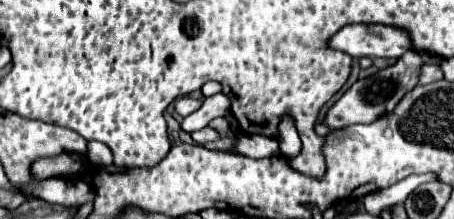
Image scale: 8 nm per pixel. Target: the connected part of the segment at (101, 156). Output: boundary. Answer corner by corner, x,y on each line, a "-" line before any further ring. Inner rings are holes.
91,141
89,143
89,159
95,165
111,165
113,163
113,155
111,155
109,147
99,143
99,141

